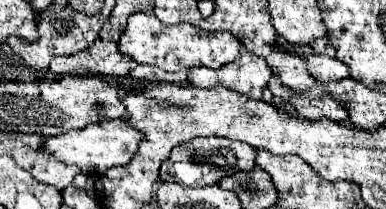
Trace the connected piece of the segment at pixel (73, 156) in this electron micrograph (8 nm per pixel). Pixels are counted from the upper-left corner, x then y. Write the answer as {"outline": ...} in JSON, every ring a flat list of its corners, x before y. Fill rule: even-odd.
{"outline":[[109,120,109,122,89,124,79,130,69,130,59,136,47,136,43,138,43,148,39,152,63,164,73,164,87,176,95,176,95,174,103,174,111,166,127,164,133,158,139,142,141,142,139,130,127,126,123,120]]}

